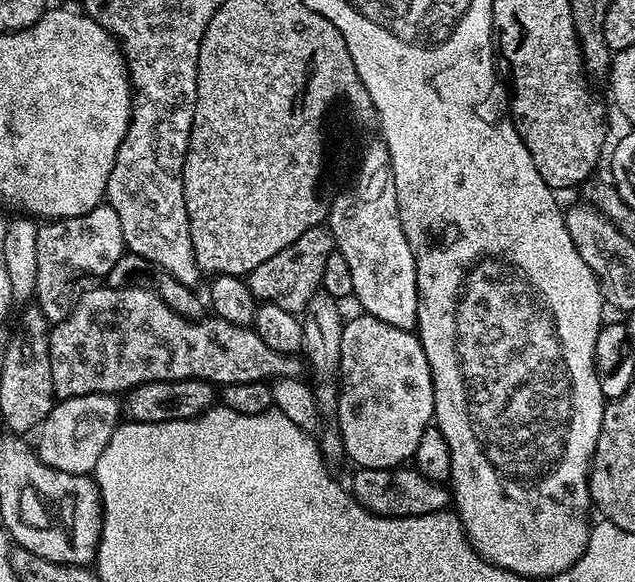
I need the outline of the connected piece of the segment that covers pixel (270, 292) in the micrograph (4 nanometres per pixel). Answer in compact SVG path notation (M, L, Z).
M318 226L307 230L307 234L291 242L287 250L279 250L275 258L267 258L263 266L255 266L255 270L251 270L247 277L249 288L258 301L274 304L294 314L304 313L311 298L320 289L323 266L327 266L327 258L334 250L333 236L328 227Z

